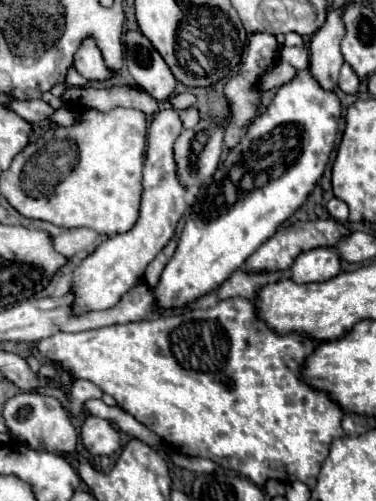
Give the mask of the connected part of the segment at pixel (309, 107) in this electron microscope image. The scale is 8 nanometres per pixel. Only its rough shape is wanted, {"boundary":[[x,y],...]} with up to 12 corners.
{"boundary":[[308,70],[200,188],[152,288],[218,290],[304,204],[340,100]]}

